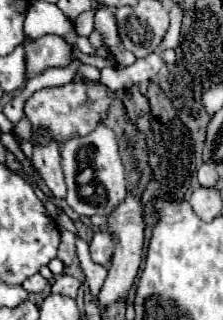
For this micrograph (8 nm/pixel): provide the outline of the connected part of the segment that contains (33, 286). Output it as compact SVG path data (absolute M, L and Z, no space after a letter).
M31 276L31 278L27 278L25 282L23 282L23 288L29 292L29 294L39 294L39 292L43 292L45 288L47 288L47 280L43 278L43 276Z

